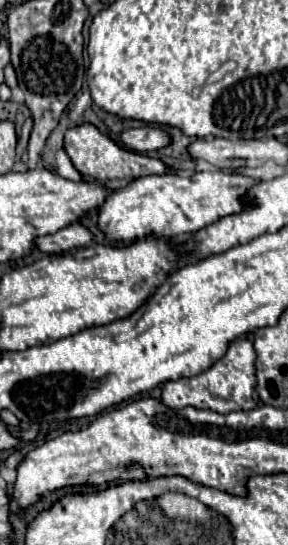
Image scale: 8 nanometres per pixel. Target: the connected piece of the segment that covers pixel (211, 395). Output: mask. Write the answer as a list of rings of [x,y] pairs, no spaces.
[[[235,339],[229,343],[227,353],[215,361],[207,371],[199,373],[191,379],[179,379],[171,383],[163,383],[161,401],[171,409],[183,409],[187,405],[197,409],[211,409],[217,413],[231,413],[241,409],[255,409],[261,405],[255,393],[255,349],[247,339]]]

